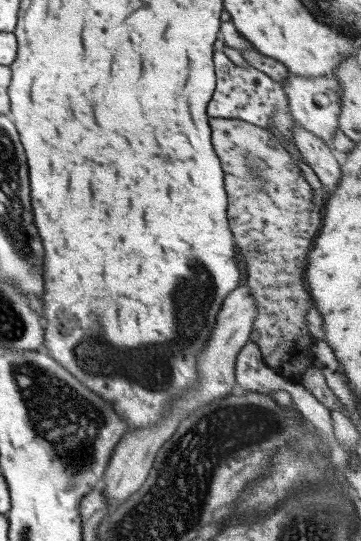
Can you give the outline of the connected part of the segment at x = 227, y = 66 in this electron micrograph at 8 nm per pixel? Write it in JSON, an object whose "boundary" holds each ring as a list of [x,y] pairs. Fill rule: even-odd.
{"boundary":[[[221,51],[212,52],[214,63],[215,85],[211,99],[207,102],[206,113],[208,118],[236,119],[267,129],[269,119],[271,125],[292,143],[292,127],[295,121],[288,111],[287,98],[279,82],[271,80],[263,72],[252,68],[241,68],[233,64]]]}

